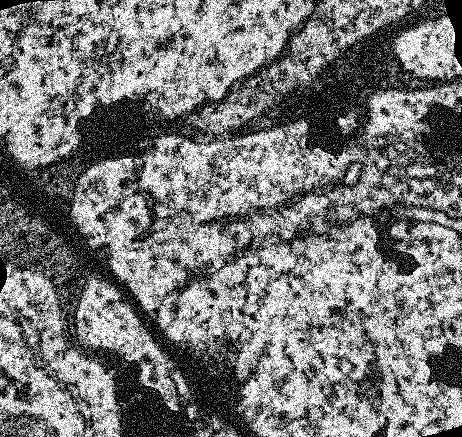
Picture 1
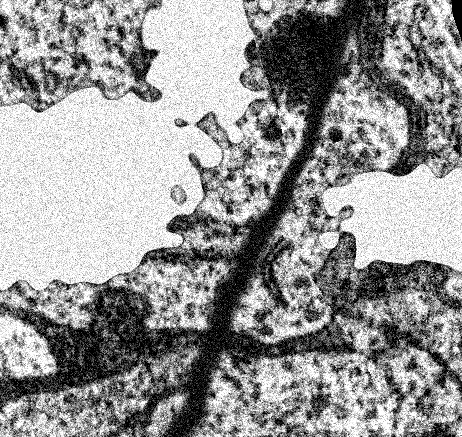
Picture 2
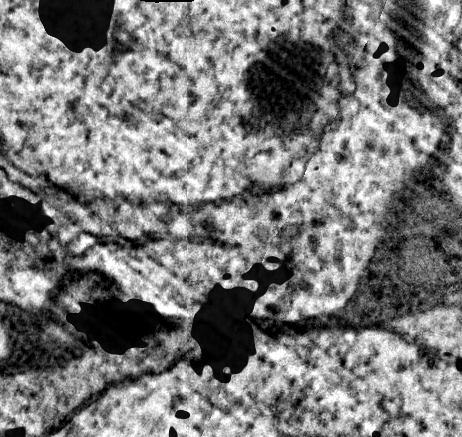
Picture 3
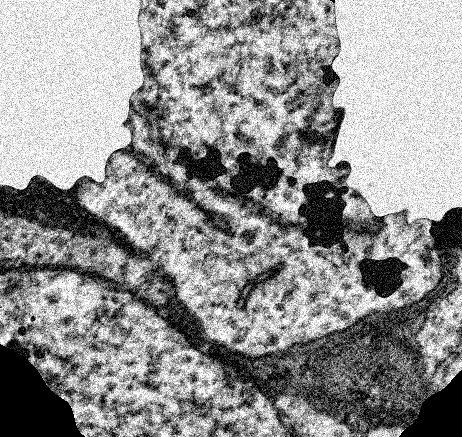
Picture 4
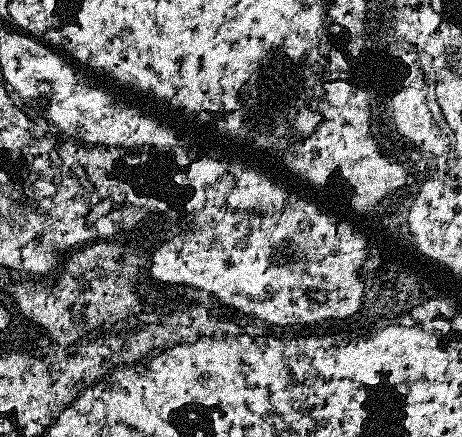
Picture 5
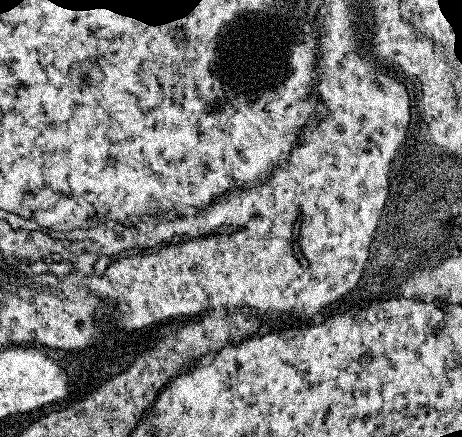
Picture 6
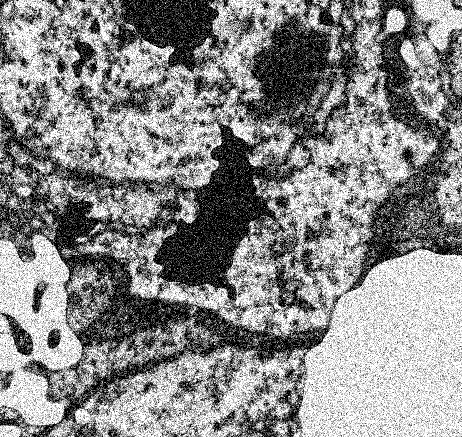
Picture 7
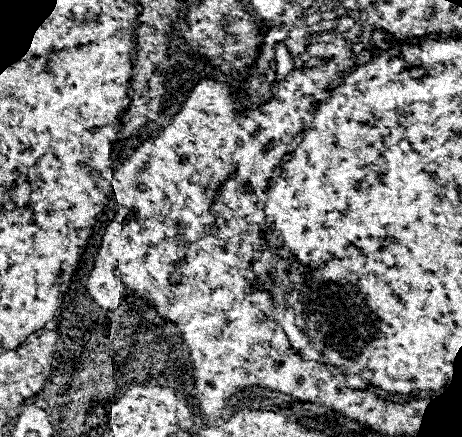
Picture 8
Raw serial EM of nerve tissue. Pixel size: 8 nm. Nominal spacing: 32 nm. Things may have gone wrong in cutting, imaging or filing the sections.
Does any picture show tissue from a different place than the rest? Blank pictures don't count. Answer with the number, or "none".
none

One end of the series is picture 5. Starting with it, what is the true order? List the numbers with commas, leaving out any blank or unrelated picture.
5, 8, 7, 3, 1, 2, 6, 4

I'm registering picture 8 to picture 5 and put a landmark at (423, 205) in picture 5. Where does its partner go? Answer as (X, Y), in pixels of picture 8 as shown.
(173, 402)

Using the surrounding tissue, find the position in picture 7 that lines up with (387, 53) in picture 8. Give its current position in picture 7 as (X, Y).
(33, 141)

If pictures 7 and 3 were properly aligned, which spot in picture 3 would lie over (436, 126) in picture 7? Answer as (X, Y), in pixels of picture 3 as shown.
(443, 113)

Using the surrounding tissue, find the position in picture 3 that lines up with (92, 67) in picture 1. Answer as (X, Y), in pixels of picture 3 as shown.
(308, 401)

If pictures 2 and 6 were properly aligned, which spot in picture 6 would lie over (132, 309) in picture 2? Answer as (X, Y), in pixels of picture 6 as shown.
(120, 312)

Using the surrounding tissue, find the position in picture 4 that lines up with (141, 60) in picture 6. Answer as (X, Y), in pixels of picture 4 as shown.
(303, 51)

